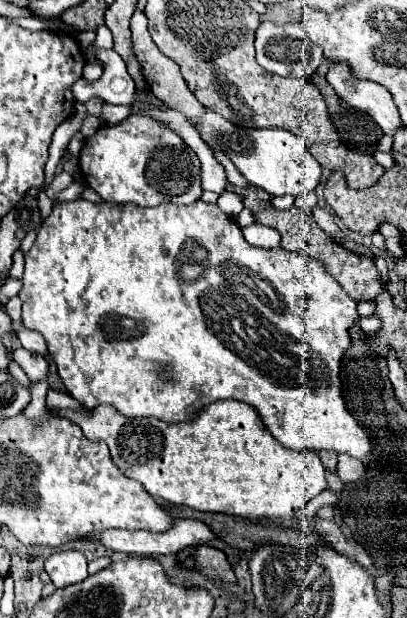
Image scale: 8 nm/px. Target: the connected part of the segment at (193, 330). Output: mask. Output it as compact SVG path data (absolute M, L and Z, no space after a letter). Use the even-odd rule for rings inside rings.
M76 200L76 202L58 202L52 210L52 214L42 222L40 230L38 230L38 238L34 242L34 246L30 248L30 252L26 254L26 268L24 268L24 276L22 276L22 290L20 290L20 300L24 302L22 304L22 324L24 328L30 328L34 332L40 332L48 344L48 352L50 352L50 358L56 362L56 368L58 368L58 374L60 378L64 380L68 392L72 394L72 398L76 398L82 406L86 408L98 408L100 404L110 404L114 406L120 414L124 416L130 416L130 418L136 418L136 416L156 416L164 422L182 422L182 420L190 420L194 416L196 410L200 410L202 406L206 404L212 404L216 400L224 400L224 398L232 398L232 400L242 400L246 404L252 404L256 406L256 410L260 412L264 424L270 428L270 432L274 434L276 440L280 440L284 446L288 448L294 448L294 450L334 450L334 452L346 452L358 460L362 460L364 464L376 464L378 458L372 454L372 442L370 442L370 434L352 418L352 414L348 412L346 408L346 400L342 396L342 382L340 382L340 366L342 366L342 358L346 354L346 350L350 348L350 328L354 324L358 324L360 320L360 314L358 314L358 302L354 302L344 290L342 286L338 284L338 280L322 266L322 262L310 258L310 256L304 256L304 254L294 254L294 252L286 252L282 248L274 248L274 250L264 250L264 248L256 248L256 246L250 246L244 236L242 236L242 230L236 226L236 222L226 216L216 204L206 204L202 200L190 204L190 206L174 206L174 204L160 204L156 208L138 208L134 204L121 205L110 204L101 202L99 204L92 204L88 200ZM248 356L254 356L256 360L250 362Z

